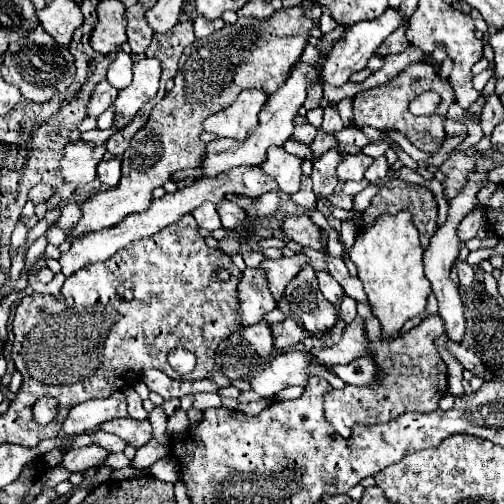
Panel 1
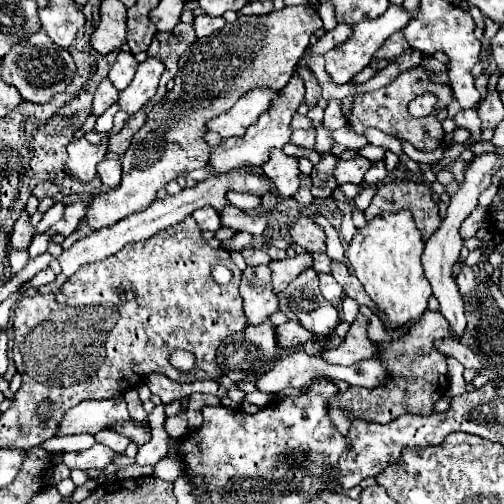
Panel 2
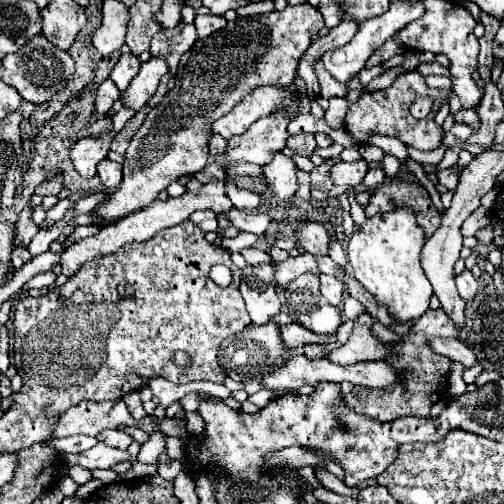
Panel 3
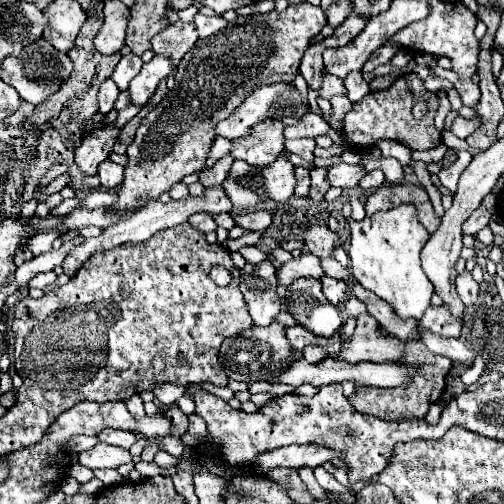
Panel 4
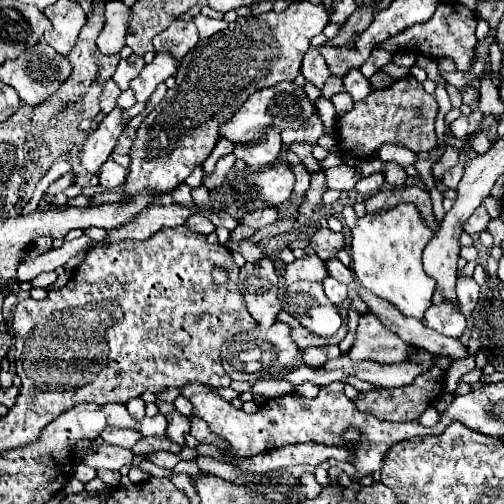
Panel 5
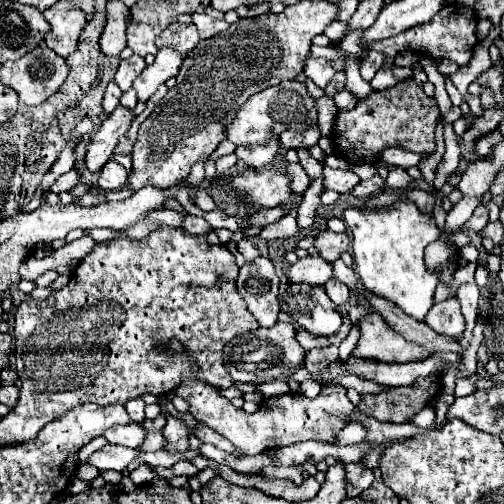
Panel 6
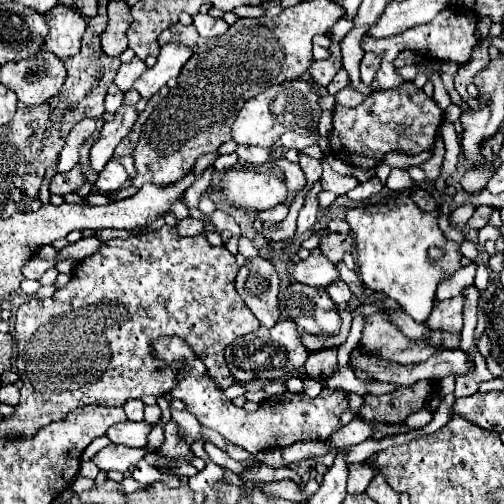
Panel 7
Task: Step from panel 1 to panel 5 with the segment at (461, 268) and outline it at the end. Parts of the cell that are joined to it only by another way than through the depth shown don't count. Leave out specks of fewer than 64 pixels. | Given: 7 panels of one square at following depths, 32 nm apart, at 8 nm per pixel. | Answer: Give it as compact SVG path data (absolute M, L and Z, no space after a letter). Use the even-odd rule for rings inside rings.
M462 276L457 280L456 292L458 292L458 300L462 304L462 314L470 320L470 312L474 310L476 302L479 300L480 287L470 276Z

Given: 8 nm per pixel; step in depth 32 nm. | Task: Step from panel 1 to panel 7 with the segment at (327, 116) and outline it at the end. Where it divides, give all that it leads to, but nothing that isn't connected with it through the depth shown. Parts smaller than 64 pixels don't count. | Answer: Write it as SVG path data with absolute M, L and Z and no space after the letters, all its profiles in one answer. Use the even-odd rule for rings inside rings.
M344 88L344 90L340 90L334 98L336 98L336 102L338 102L340 106L346 106L346 108L352 108L352 106L358 106L358 104L364 102L364 96L358 94L358 92L352 90L352 88Z

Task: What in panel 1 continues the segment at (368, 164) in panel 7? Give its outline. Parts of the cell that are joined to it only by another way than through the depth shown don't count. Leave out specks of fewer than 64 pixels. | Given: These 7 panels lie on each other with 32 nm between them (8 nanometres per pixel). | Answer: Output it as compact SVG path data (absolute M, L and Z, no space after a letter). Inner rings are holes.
M414 62L406 70L402 70L398 76L388 80L386 84L378 86L378 88L364 90L364 92L354 96L354 124L356 126L366 124L366 126L372 126L378 130L400 130L402 134L406 134L410 138L410 142L416 148L420 148L426 154L434 154L440 150L440 146L446 138L444 120L446 120L446 112L448 112L452 102L454 102L454 88L450 86L450 82L446 78L442 78L434 66L430 66L426 62ZM426 90L434 90L442 96L442 104L438 106L438 114L414 116L408 110L408 104Z

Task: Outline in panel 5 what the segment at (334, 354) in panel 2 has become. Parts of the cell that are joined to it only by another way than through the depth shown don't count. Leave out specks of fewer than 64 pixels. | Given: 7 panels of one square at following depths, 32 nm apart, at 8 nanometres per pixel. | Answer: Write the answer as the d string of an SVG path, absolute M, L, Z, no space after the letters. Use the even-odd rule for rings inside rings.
M370 312L360 316L358 328L356 328L356 340L352 348L348 350L348 358L354 362L360 360L372 360L372 362L404 362L412 354L412 348L400 340L398 336L392 336L392 332L386 332L386 328L372 316Z

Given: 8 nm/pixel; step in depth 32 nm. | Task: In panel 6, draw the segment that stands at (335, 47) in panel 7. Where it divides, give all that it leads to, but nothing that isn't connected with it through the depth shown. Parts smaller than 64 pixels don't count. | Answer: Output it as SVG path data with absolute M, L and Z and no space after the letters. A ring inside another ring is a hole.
M308 54L306 62L304 62L304 74L308 80L312 80L320 88L324 88L328 84L328 80L334 76L332 66L328 66L328 62L324 58L316 58L312 54Z

